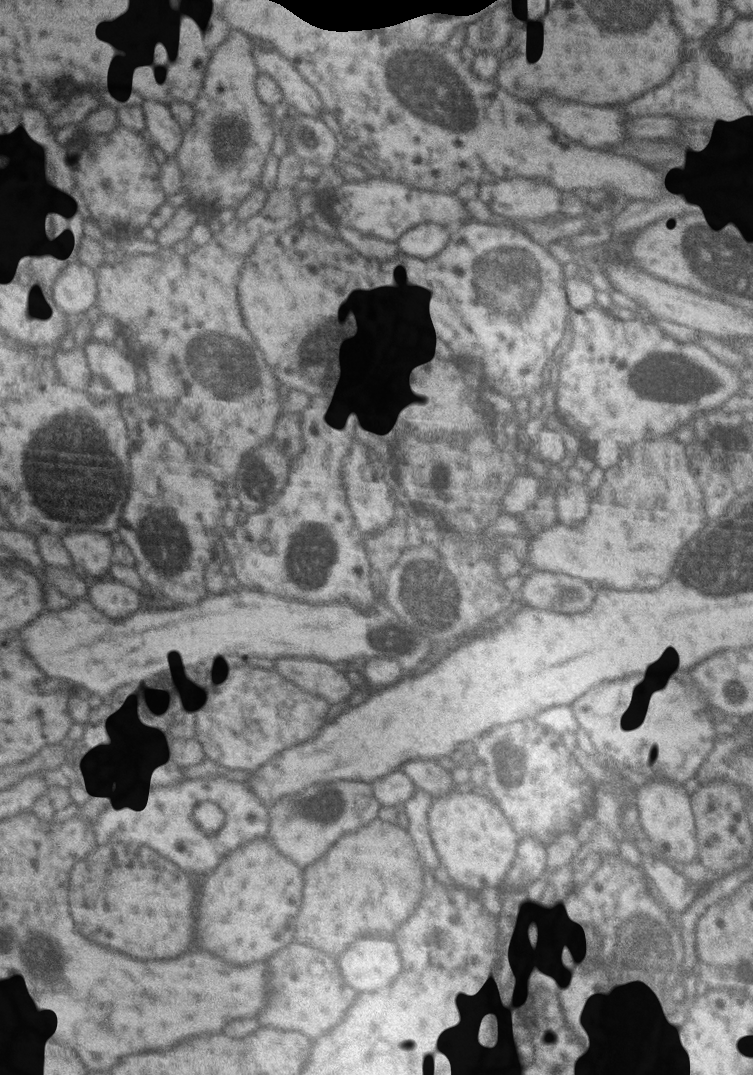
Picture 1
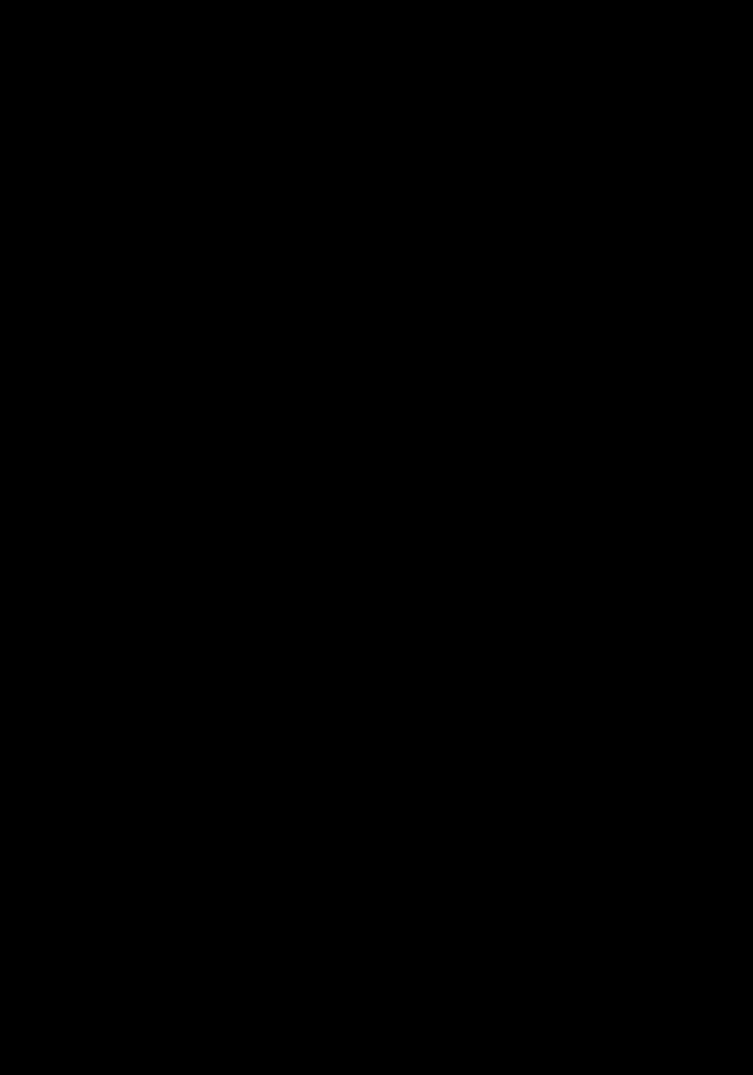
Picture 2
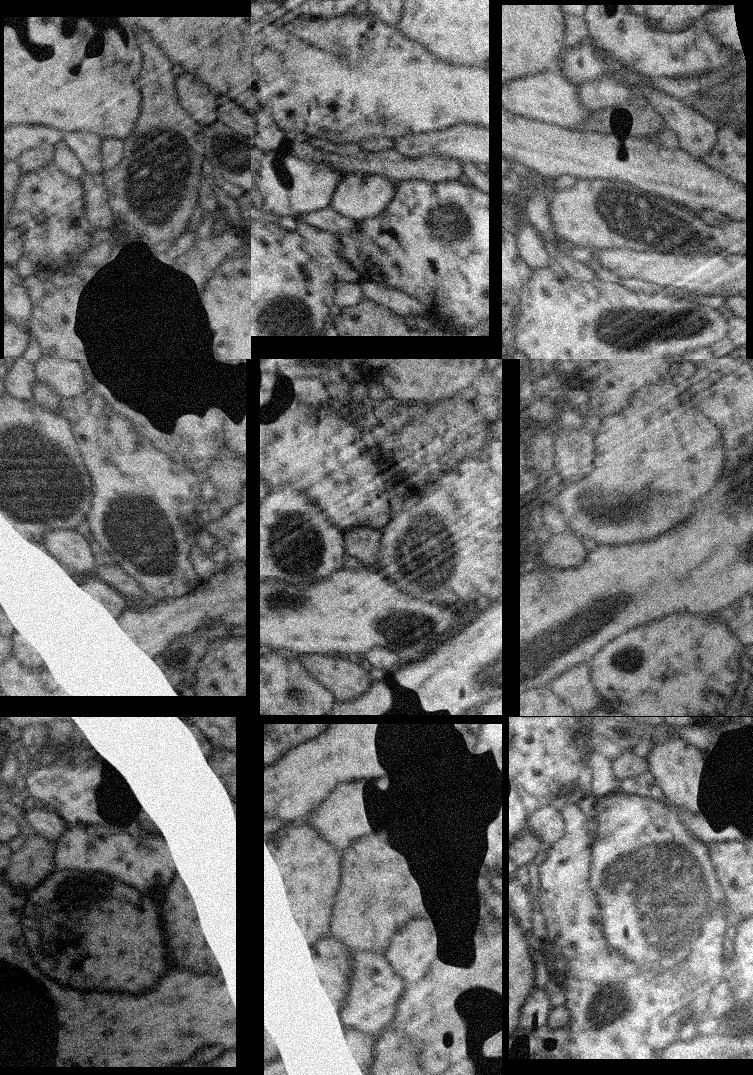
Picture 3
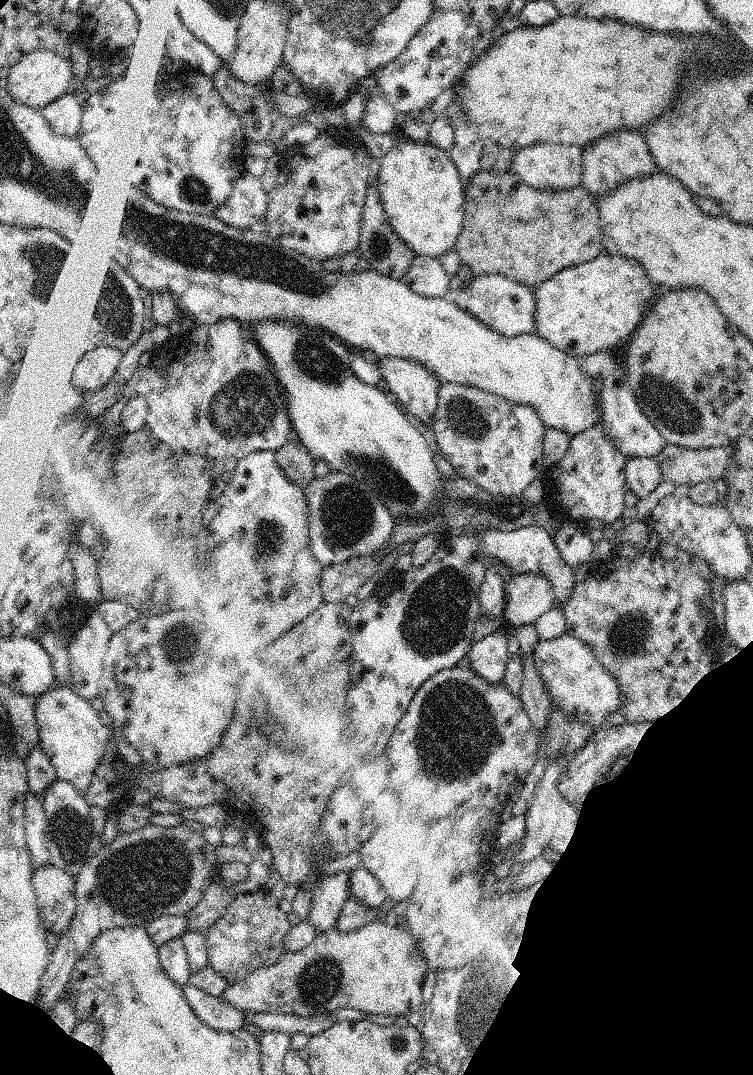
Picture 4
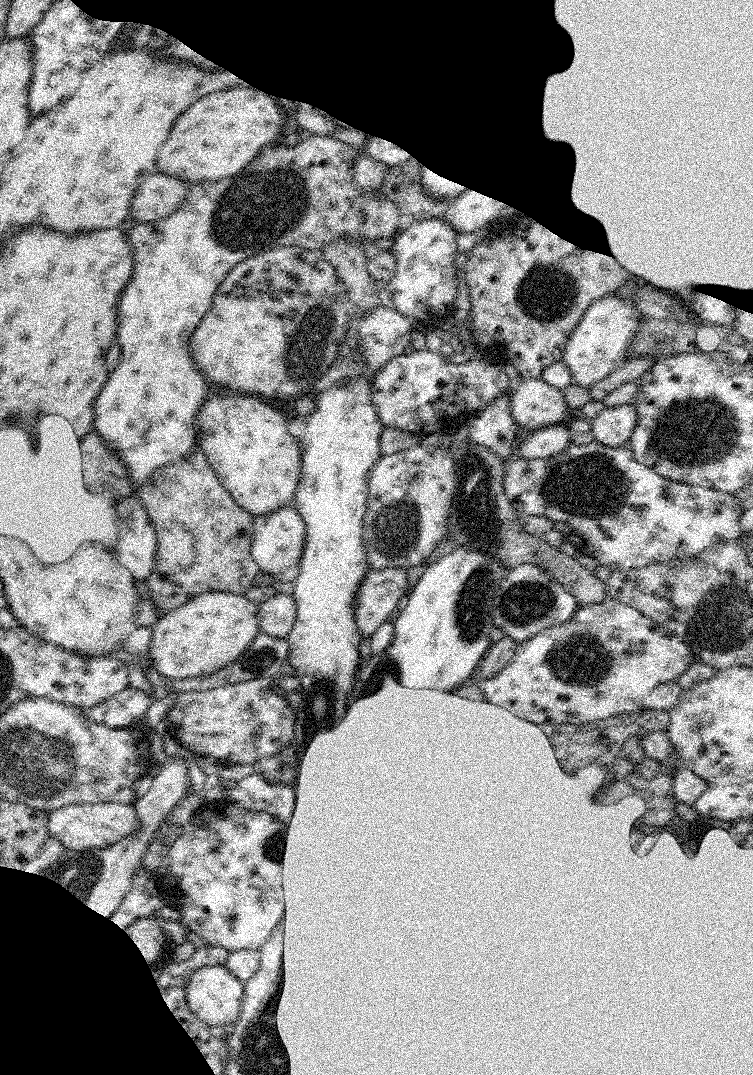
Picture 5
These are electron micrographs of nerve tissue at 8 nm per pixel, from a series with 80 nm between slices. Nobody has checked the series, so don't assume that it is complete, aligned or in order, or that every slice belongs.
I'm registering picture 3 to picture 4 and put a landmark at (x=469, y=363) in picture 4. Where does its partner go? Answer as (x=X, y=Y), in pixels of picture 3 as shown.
(x=337, y=744)

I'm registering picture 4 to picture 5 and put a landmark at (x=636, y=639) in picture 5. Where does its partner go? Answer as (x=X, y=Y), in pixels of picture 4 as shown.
(x=275, y=606)

